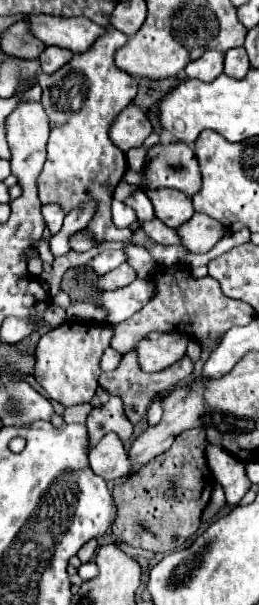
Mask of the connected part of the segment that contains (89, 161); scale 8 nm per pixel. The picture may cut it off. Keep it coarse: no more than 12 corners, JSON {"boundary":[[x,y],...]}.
{"boundary":[[102,35],[38,75],[50,119],[40,201],[70,213],[98,199],[86,231],[130,243],[110,219],[128,165],[110,125],[138,83]]}

